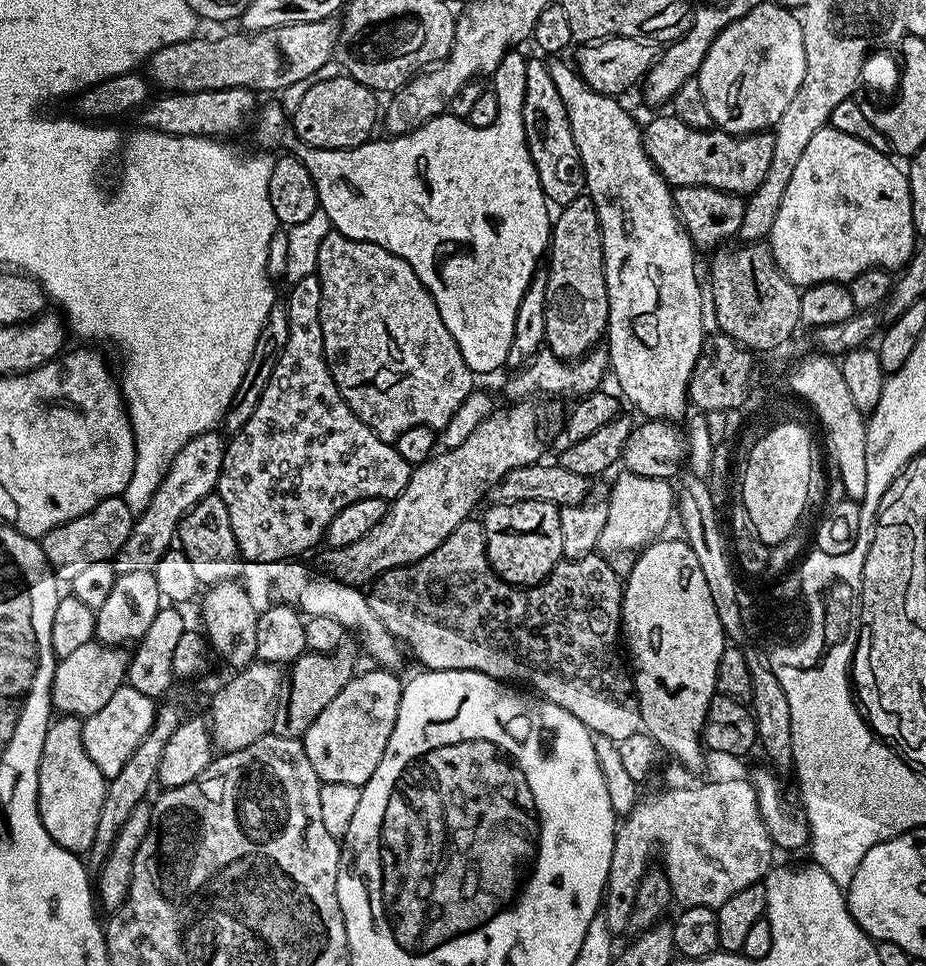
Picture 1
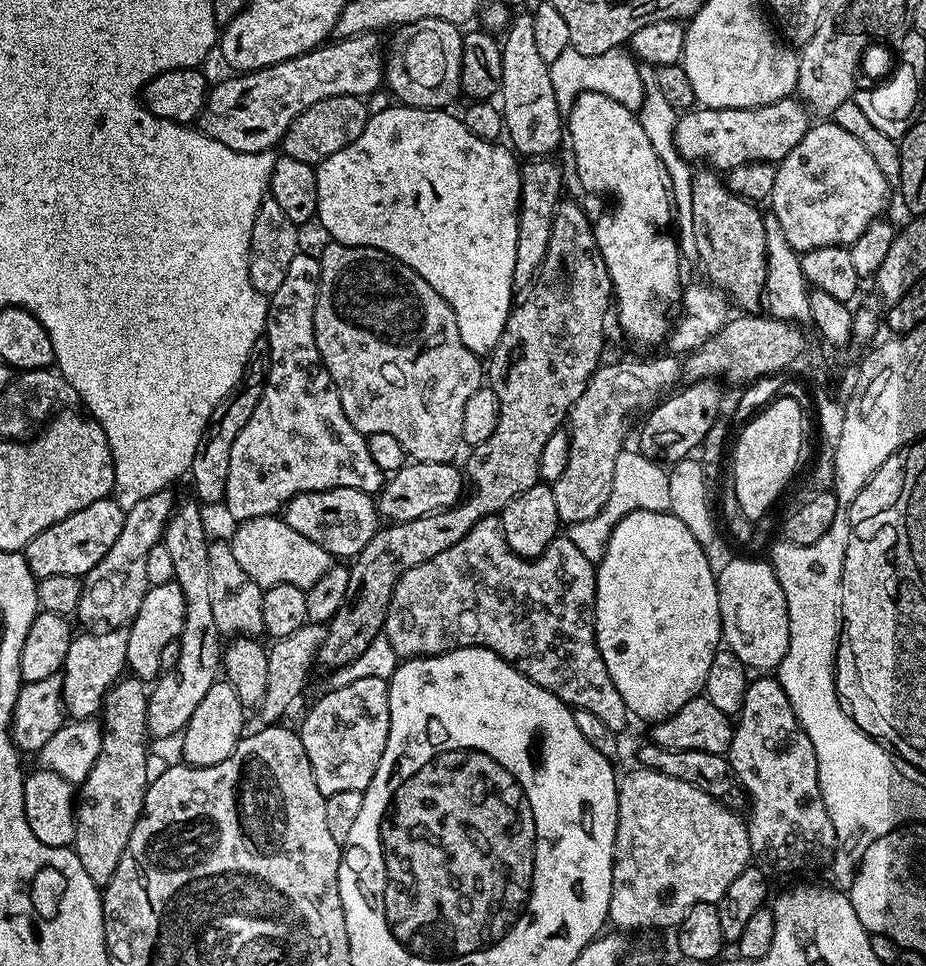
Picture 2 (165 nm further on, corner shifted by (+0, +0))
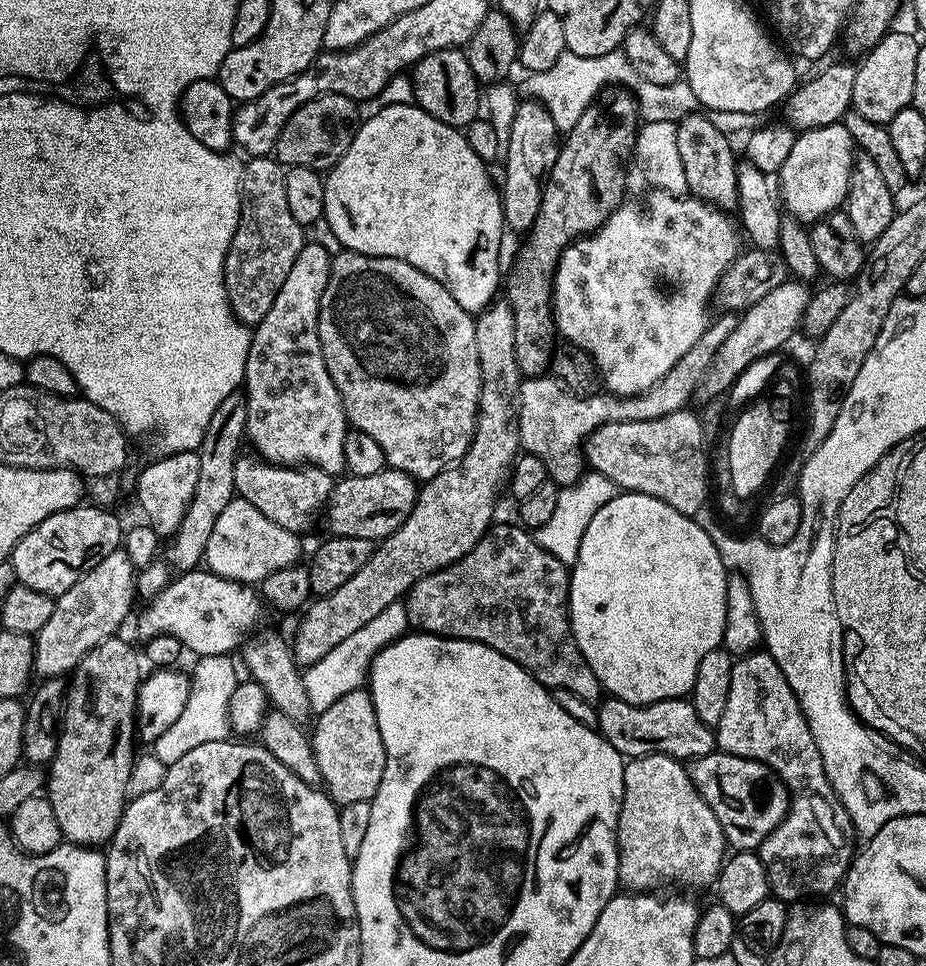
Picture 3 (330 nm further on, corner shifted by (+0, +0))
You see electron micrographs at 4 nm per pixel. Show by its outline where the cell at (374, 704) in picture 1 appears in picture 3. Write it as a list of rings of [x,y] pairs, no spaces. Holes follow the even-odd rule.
[[[356,688],[350,694],[342,694],[330,710],[315,717],[310,739],[320,779],[333,804],[343,806],[375,798],[386,770],[386,746],[382,742],[382,730],[378,730],[378,714],[369,692]]]

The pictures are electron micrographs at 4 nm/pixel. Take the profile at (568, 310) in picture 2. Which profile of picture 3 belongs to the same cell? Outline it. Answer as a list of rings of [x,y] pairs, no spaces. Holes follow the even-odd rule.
[[[606,87],[582,114],[574,128],[563,137],[560,153],[554,166],[548,171],[544,182],[542,206],[534,226],[526,233],[524,245],[512,264],[512,273],[507,273],[506,299],[514,316],[514,350],[516,362],[525,377],[541,375],[549,367],[554,351],[554,321],[552,319],[552,274],[556,271],[560,256],[569,244],[589,232],[595,232],[613,208],[620,207],[624,196],[624,163],[629,163],[636,146],[638,131],[638,107],[633,93],[625,87]]]

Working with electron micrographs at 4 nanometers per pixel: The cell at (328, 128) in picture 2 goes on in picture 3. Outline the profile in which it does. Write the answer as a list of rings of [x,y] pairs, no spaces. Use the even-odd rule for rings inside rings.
[[[323,92],[318,98],[298,106],[294,114],[282,126],[282,134],[278,134],[278,142],[274,149],[275,159],[288,168],[306,166],[317,170],[332,168],[346,150],[350,150],[350,142],[361,123],[362,115],[357,101],[346,98],[342,94]]]

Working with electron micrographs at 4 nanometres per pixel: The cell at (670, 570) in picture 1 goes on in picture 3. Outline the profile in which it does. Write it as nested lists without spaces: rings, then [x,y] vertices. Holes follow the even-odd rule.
[[[621,491],[613,500],[606,502],[606,506],[602,506],[602,510],[590,518],[590,526],[586,526],[586,532],[582,534],[582,544],[578,546],[578,556],[570,566],[568,578],[568,621],[572,627],[572,637],[578,650],[582,650],[582,658],[586,658],[590,670],[594,670],[601,689],[609,697],[631,704],[653,704],[687,697],[698,674],[698,662],[702,662],[710,650],[722,645],[724,628],[727,626],[728,578],[729,573],[714,542],[710,542],[710,534],[706,534],[706,530],[702,530],[702,526],[693,517],[678,514],[674,506],[650,494]]]

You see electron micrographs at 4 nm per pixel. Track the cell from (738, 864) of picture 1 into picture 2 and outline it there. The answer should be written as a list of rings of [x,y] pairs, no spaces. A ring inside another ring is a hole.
[[[639,766],[633,767],[633,772],[628,772],[619,777],[616,785],[616,797],[618,798],[618,822],[616,823],[616,841],[614,842],[614,854],[612,855],[612,885],[610,886],[610,906],[608,907],[608,919],[611,927],[621,928],[616,929],[621,933],[628,932],[631,928],[640,928],[636,930],[660,930],[656,928],[669,928],[669,930],[675,929],[682,922],[682,918],[686,918],[686,914],[695,904],[716,904],[722,898],[722,894],[726,894],[726,886],[730,886],[730,882],[734,882],[734,878],[738,878],[738,874],[742,874],[742,870],[749,867],[752,860],[752,851],[750,850],[750,838],[748,837],[748,826],[743,819],[740,820],[733,809],[726,807],[726,805],[720,803],[719,800],[710,798],[710,794],[706,794],[702,790],[698,790],[698,786],[694,786],[690,782],[682,782],[682,778],[670,778],[670,774],[658,774],[654,770],[649,768],[641,768]]]

